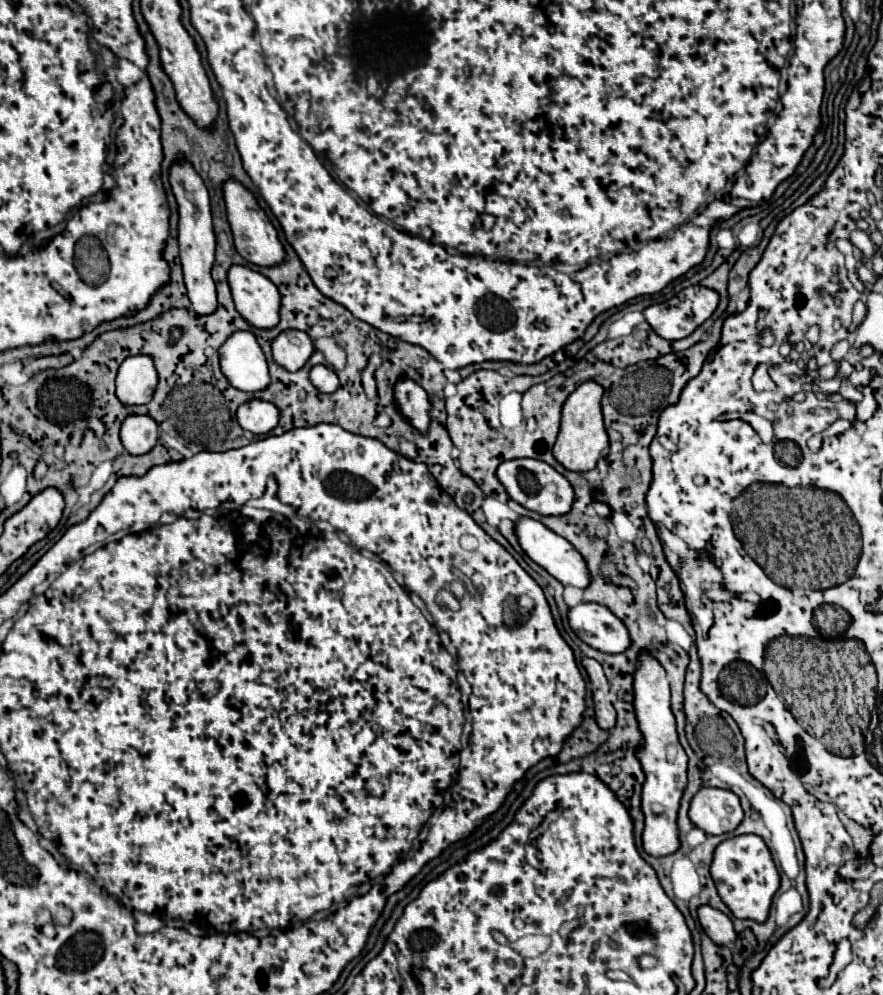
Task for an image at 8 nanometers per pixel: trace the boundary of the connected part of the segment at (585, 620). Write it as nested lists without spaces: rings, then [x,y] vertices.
[[[578,603],[568,609],[568,623],[584,643],[602,653],[622,653],[630,645],[624,623],[604,605]]]

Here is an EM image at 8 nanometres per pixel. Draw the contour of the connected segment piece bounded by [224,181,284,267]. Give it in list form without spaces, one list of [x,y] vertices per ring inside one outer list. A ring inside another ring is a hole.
[[[224,181],[224,201],[226,201],[226,213],[228,213],[228,223],[234,233],[234,245],[236,251],[250,263],[254,265],[278,265],[284,261],[284,249],[282,243],[278,241],[276,229],[268,221],[266,213],[260,209],[258,201],[254,195],[238,181]]]

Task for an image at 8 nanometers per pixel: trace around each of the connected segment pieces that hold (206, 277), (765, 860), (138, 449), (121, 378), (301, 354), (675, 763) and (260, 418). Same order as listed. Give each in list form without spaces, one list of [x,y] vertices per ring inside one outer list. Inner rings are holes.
[[[178,161],[170,167],[170,187],[178,203],[178,243],[180,243],[180,261],[184,267],[184,283],[190,297],[190,309],[198,315],[214,313],[216,309],[216,287],[210,277],[210,269],[214,263],[214,231],[212,231],[212,215],[210,215],[210,197],[208,189],[204,189],[204,181],[188,161]]]
[[[738,835],[722,841],[716,847],[714,861],[710,865],[710,875],[716,883],[718,895],[730,907],[734,917],[754,919],[760,923],[766,921],[772,897],[780,887],[780,875],[766,843],[758,835]]]
[[[128,415],[122,423],[120,439],[128,453],[148,453],[158,441],[158,423],[148,415]]]
[[[140,353],[136,357],[128,357],[120,369],[116,379],[116,395],[126,405],[140,405],[152,399],[152,391],[158,385],[158,373],[152,357]]]
[[[286,329],[272,341],[274,361],[288,371],[298,371],[308,361],[312,351],[314,351],[312,339],[304,331]]]
[[[642,649],[638,655],[632,687],[634,687],[636,721],[644,737],[644,745],[636,749],[636,757],[640,757],[640,765],[646,775],[644,789],[642,789],[642,803],[640,803],[640,809],[644,813],[642,845],[648,855],[664,857],[674,853],[680,847],[676,815],[680,807],[680,797],[686,787],[688,757],[676,735],[676,719],[670,711],[670,687],[668,687],[666,671],[648,649]]]
[[[250,399],[238,407],[236,419],[238,419],[242,429],[256,433],[256,435],[262,435],[278,425],[278,415],[280,415],[278,407],[272,405],[270,401]]]

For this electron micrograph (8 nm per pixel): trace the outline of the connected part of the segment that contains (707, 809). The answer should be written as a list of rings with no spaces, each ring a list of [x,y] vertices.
[[[702,787],[690,801],[688,817],[704,833],[722,835],[740,825],[744,811],[740,807],[740,799],[732,791]]]

